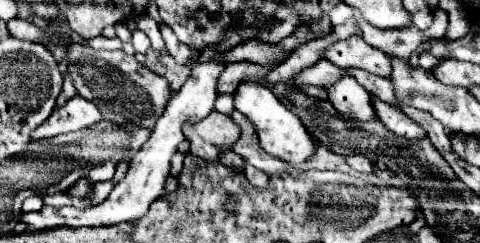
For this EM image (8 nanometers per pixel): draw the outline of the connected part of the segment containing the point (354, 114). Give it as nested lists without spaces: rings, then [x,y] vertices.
[[[351,76],[341,78],[337,84],[327,88],[329,102],[335,106],[335,110],[347,118],[347,120],[377,120],[369,92]]]

